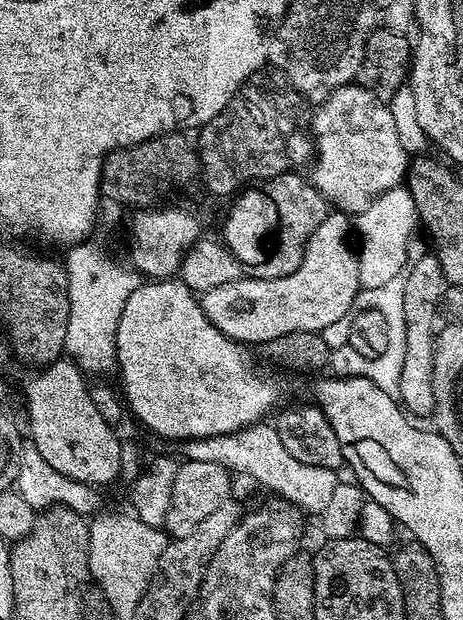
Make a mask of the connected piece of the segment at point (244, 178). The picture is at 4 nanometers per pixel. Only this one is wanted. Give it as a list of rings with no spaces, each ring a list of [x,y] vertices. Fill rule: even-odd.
[[[263,70],[249,76],[228,106],[197,129],[200,180],[214,196],[233,197],[243,186],[258,182],[254,180],[266,182],[283,172],[301,169],[301,164],[311,163],[312,140],[309,135],[300,136],[302,144],[284,144],[284,140],[280,140],[278,126],[270,118],[272,110],[268,110],[268,100],[264,98],[264,82],[270,75],[269,71]]]

